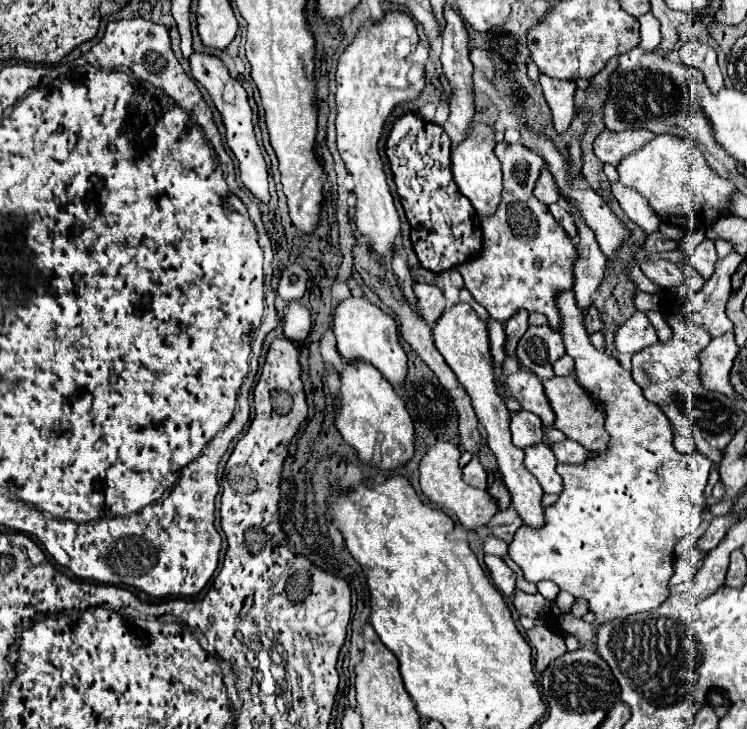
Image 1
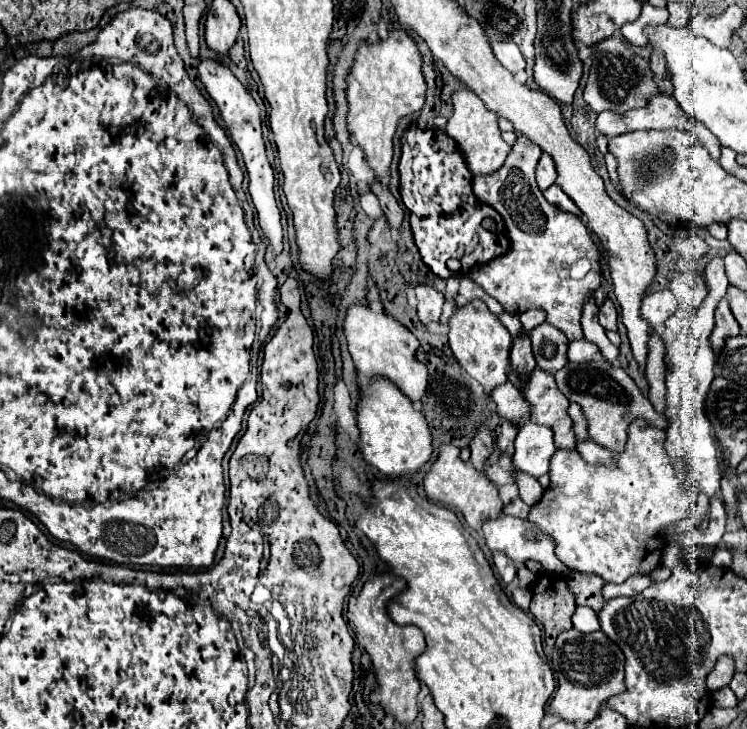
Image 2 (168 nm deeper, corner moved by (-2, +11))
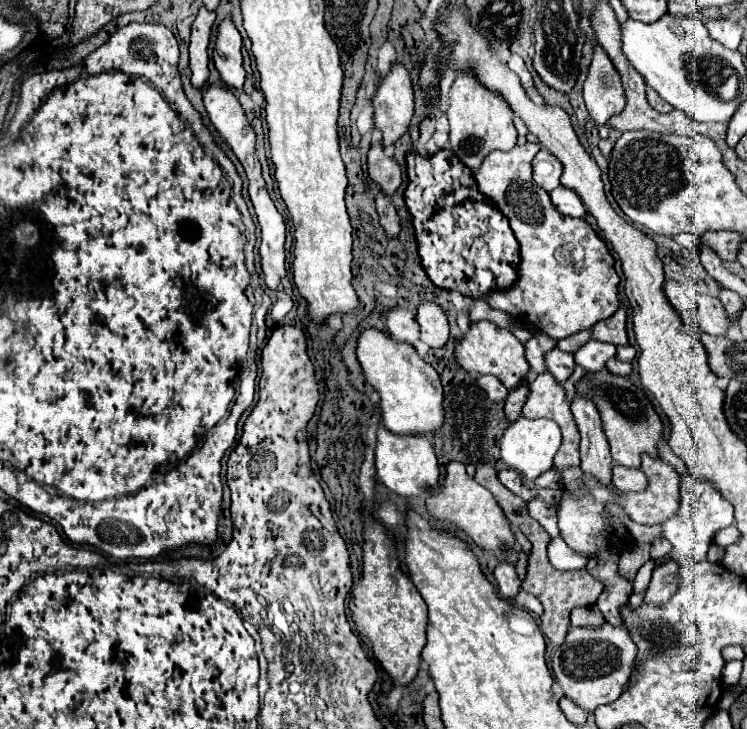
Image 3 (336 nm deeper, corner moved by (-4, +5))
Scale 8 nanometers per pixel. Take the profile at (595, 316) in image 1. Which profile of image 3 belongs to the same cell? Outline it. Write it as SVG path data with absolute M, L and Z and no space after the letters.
M620 307L612 317L596 323L592 329L592 339L612 343L612 345L628 345L626 333L626 309Z

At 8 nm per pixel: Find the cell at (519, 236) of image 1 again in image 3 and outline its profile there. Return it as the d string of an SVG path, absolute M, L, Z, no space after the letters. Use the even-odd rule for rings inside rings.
M534 143L516 145L510 151L492 151L482 161L480 169L474 171L478 189L484 195L488 195L498 205L498 209L508 217L510 227L520 243L520 255L522 255L520 279L514 283L514 287L508 291L492 291L490 295L486 295L486 301L490 303L490 307L500 309L500 311L508 313L510 317L518 319L520 323L524 323L524 327L532 325L538 331L542 331L558 341L558 339L570 337L578 331L590 329L598 321L608 319L616 313L616 309L620 307L620 301L618 301L620 277L614 269L614 257L610 255L610 251L608 251L606 243L600 239L600 235L584 219L574 219L574 217L564 219L554 209L548 191L544 191L542 187L538 187L534 183L532 159L538 151L540 151L540 145L534 145ZM576 249L580 249L582 253L576 255Z

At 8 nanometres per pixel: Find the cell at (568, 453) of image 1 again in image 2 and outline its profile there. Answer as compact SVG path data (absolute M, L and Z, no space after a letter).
M586 439L586 441L576 441L576 447L574 447L584 461L588 463L594 463L594 465L604 465L604 463L612 463L612 453L608 449L604 449L602 445L594 443L592 439Z

